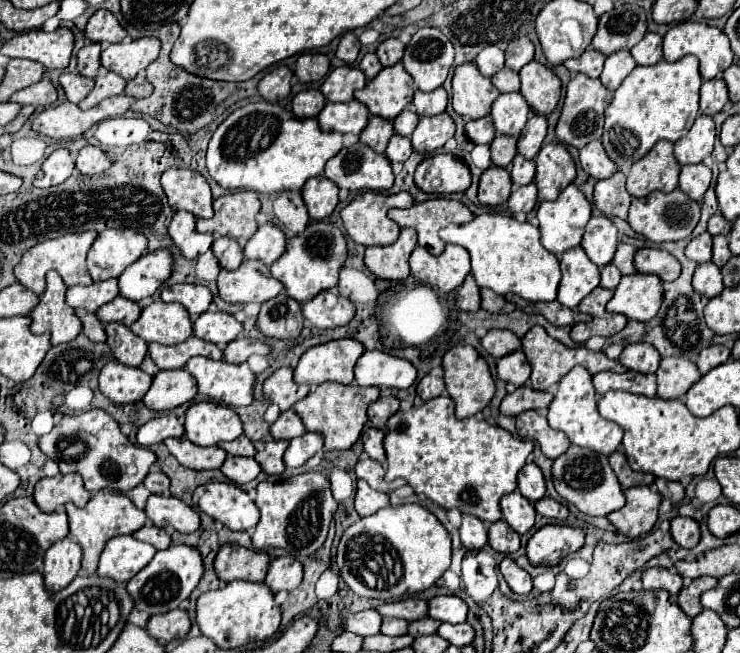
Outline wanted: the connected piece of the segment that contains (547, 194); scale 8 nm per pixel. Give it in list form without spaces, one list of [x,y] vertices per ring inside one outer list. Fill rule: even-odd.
[[[559,142],[545,144],[539,150],[535,164],[535,184],[541,200],[553,200],[563,188],[567,188],[575,180],[575,162],[567,148]]]

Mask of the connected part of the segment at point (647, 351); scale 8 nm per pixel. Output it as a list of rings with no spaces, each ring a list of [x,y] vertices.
[[[639,342],[639,344],[627,344],[625,350],[619,356],[619,362],[635,372],[643,372],[643,374],[653,374],[659,368],[659,352],[647,344],[647,342]]]

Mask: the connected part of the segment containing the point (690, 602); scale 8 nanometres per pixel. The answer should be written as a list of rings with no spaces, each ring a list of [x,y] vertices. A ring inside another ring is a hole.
[[[703,576],[703,578],[695,578],[691,580],[687,586],[681,588],[679,596],[677,596],[677,604],[679,608],[689,616],[697,616],[703,608],[699,604],[699,596],[709,590],[709,588],[715,588],[717,586],[717,578],[711,578],[711,576]]]

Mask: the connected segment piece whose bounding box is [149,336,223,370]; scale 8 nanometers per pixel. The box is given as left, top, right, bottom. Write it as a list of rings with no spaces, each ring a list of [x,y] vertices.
[[[191,336],[189,340],[175,344],[175,346],[163,346],[163,344],[151,344],[149,346],[149,354],[153,358],[153,362],[161,368],[161,370],[171,370],[171,368],[183,368],[189,358],[193,356],[207,356],[213,360],[221,360],[223,352],[219,346],[195,338]]]

